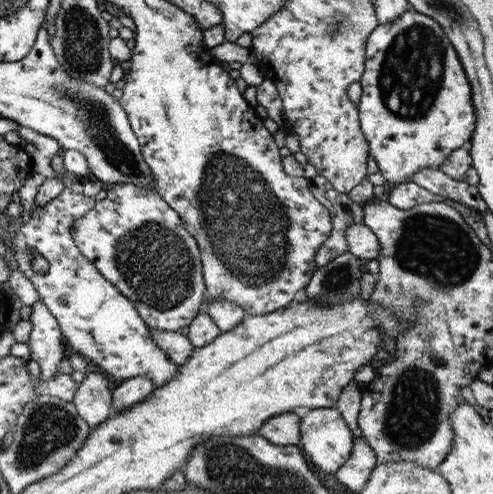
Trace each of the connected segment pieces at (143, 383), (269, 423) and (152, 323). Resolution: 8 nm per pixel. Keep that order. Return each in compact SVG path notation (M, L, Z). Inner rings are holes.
M147 376L125 379L111 389L111 409L114 412L121 412L125 408L131 408L133 404L143 402L153 389L153 382Z
M285 412L265 420L256 432L267 441L279 445L295 445L299 442L300 412Z
M113 183L103 185L103 188L106 189L105 197L95 201L93 207L73 224L72 240L79 253L131 302L147 330L175 332L188 326L202 311L205 291L195 240L183 227L178 213L151 189L131 183Z

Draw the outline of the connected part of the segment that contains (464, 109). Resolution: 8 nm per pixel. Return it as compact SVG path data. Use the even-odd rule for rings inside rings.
M408 9L395 21L379 24L367 35L365 64L359 77L361 96L356 104L359 128L367 141L383 180L391 184L409 182L411 174L423 168L437 170L451 150L469 140L475 124L471 90L449 40L431 18Z

